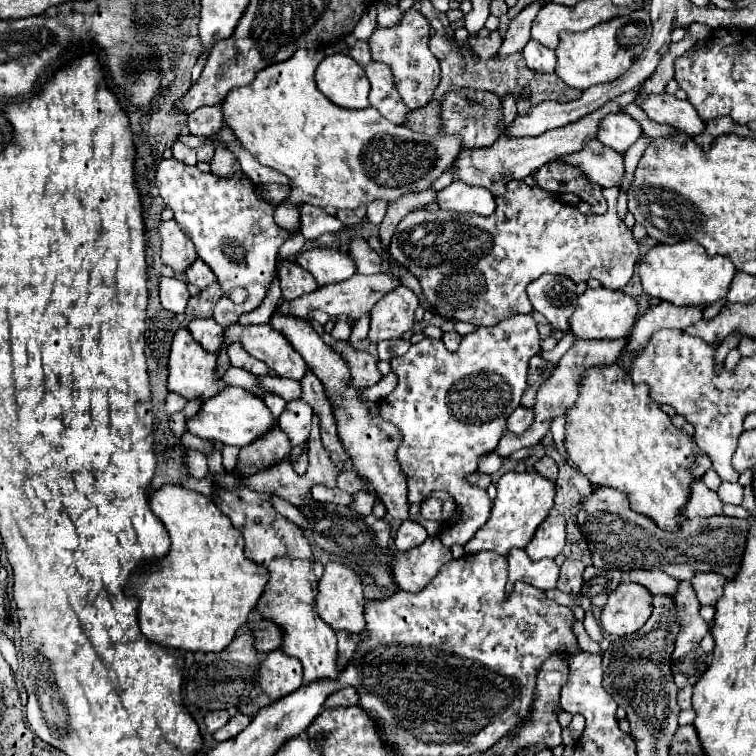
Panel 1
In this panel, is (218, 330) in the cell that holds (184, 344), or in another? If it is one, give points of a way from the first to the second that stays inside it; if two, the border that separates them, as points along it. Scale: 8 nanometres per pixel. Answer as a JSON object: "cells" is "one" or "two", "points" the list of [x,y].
{"cells":"two","points":[[185,325],[188,328],[188,331],[190,331],[190,333],[192,334],[192,337],[206,351],[212,353],[219,352]]}

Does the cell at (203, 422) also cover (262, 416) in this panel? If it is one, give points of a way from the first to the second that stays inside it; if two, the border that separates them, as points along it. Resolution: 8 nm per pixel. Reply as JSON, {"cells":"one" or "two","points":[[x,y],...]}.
{"cells":"one","points":[[259,420]]}

